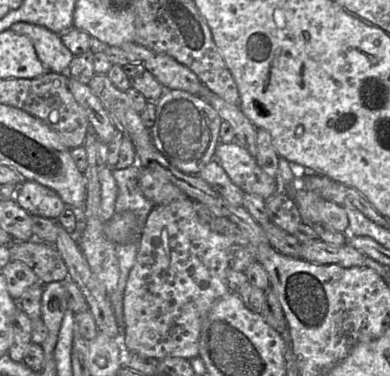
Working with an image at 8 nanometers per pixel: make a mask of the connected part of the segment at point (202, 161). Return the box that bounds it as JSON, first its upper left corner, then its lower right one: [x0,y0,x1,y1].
[150,90,222,174]

